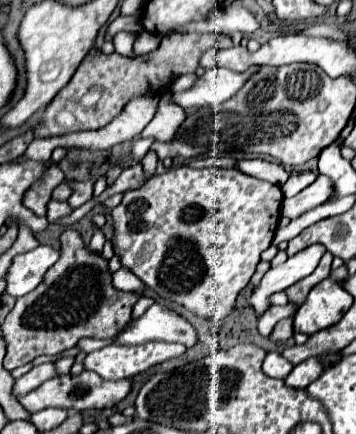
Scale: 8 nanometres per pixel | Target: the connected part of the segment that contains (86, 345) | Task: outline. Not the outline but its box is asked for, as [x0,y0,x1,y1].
[79,337,115,354]

